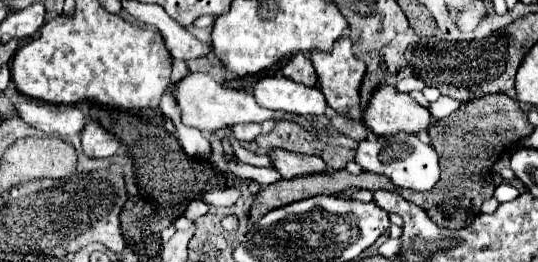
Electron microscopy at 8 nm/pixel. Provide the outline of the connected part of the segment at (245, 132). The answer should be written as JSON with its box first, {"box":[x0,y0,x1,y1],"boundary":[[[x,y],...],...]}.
{"box":[233,120,275,142],"boundary":[[[267,120],[267,122],[261,122],[261,124],[237,124],[233,126],[233,136],[237,142],[253,142],[259,134],[267,134],[271,132],[275,126],[273,120]]]}

